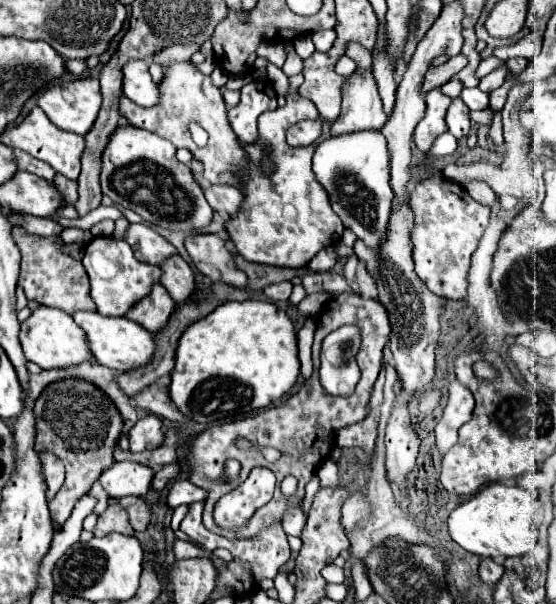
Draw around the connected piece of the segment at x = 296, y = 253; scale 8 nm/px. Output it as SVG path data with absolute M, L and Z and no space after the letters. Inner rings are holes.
M291 93L285 107L275 111L265 111L259 117L259 137L253 143L243 143L249 165L243 171L243 181L239 189L243 191L243 203L239 213L227 219L227 233L235 243L237 253L251 263L265 263L277 267L305 267L323 247L335 243L343 235L343 221L329 205L329 195L325 187L317 181L311 159L317 145L309 147L291 147L285 141L285 133L291 125L297 125L305 119L317 119L319 111L313 103L305 101L301 95ZM265 145L271 145L273 161L277 171L267 177L263 175L259 161L265 153Z

